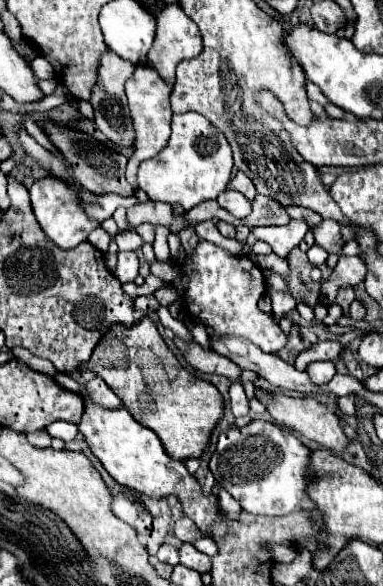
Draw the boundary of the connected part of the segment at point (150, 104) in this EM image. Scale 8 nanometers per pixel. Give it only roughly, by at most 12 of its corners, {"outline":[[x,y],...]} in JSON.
{"outline":[[151,66],[125,84],[137,132],[127,182],[167,144],[171,86]]}

